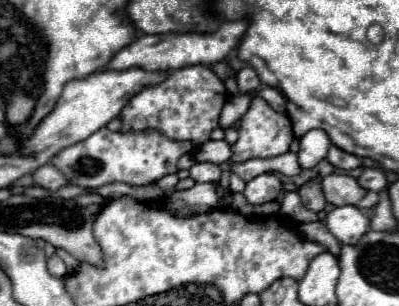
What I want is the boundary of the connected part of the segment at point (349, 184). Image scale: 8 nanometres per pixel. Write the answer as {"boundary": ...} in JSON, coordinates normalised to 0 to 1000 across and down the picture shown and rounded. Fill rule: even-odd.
{"boundary":[[[825,569],[810,582],[810,634],[815,654],[835,673],[865,673],[885,667],[905,686],[940,680],[945,667],[945,627],[920,627],[900,608],[900,595],[885,575],[870,569]]]}

